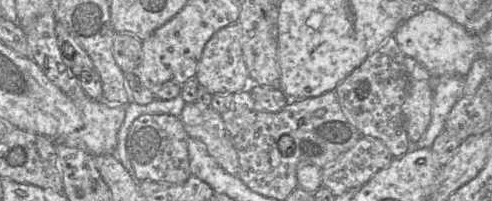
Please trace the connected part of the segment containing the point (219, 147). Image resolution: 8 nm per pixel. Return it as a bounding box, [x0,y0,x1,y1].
[180,104,239,176]

